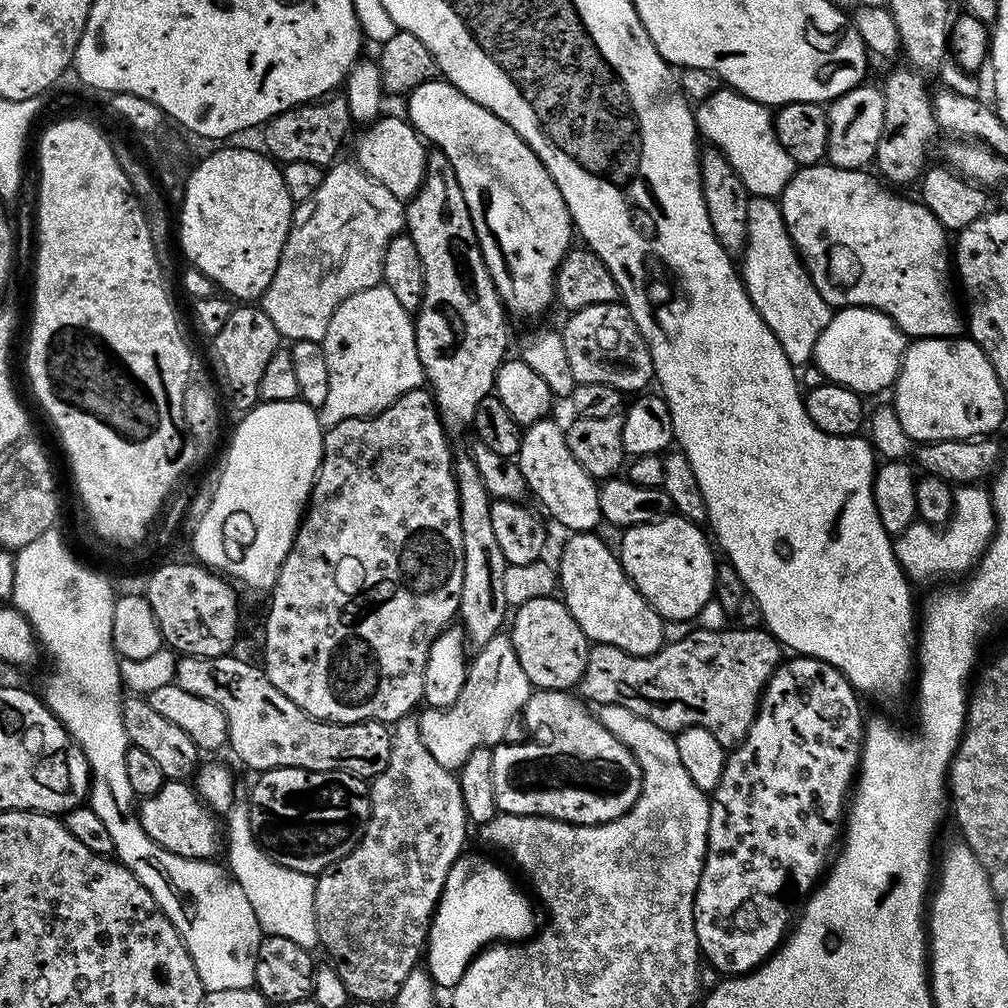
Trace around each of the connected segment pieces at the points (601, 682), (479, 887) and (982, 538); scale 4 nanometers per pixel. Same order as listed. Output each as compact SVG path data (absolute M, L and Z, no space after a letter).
M727 626L721 630L708 630L697 627L693 631L694 632L690 632L690 630L685 631L679 639L667 641L664 647L659 648L657 652L649 656L635 656L626 650L622 650L618 646L593 643L588 650L586 670L582 674L578 685L579 695L583 697L585 701L593 700L593 705L596 706L602 704L626 706L626 710L634 710L634 714L638 714L638 718L646 718L646 722L654 722L654 726L658 726L662 730L673 734L680 732L684 728L705 728L706 730L710 730L710 734L714 734L714 738L718 738L718 742L726 750L735 748L736 745L744 741L746 734L750 730L750 726L756 721L756 709L760 707L760 695L764 693L764 688L774 674L776 667L782 662L782 655L780 656L780 652L782 653L782 645L771 632L764 628Z
M462 854L454 862L444 883L440 901L436 904L435 912L432 913L432 923L428 925L426 971L431 976L433 985L440 987L441 984L445 990L455 988L472 958L493 942L523 942L529 939L538 928L536 912L532 909L533 901L531 899L528 901L516 889L515 882L494 861L487 860L484 856L468 855Z
M979 483L962 484L955 489L955 493L956 497L954 498L954 510L952 511L952 519L949 520L947 524L943 526L937 526L934 524L917 522L909 526L908 529L906 529L902 533L899 533L899 535L895 537L892 549L894 550L894 554L896 555L896 560L900 564L900 568L907 575L909 581L915 582L917 585L919 585L918 583L929 583L928 585L931 585L933 582L936 582L931 582L931 580L936 580L939 578L939 576L952 576L948 578L956 578L956 575L958 575L959 572L964 572L963 574L971 573L972 569L980 563L981 556L983 556L985 550L988 548L988 543L991 542L992 535L994 535L994 533L996 532L996 515L994 514L994 510L992 509L992 494L987 487L981 486Z

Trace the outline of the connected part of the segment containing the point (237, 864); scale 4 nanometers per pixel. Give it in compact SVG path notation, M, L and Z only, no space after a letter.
M233 803L226 813L226 819L227 871L246 893L250 910L254 910L254 918L258 918L261 933L290 938L290 942L298 942L298 946L315 949L318 944L318 930L314 918L315 879L298 870L290 870L265 854L250 826L247 803Z

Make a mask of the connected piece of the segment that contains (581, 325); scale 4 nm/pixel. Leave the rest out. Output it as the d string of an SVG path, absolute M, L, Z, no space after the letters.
M623 302L586 306L582 310L571 313L567 319L564 328L562 327L562 335L566 346L566 358L570 362L570 370L577 384L606 382L606 386L614 386L625 394L640 394L647 389L644 387L648 383L653 383L652 355L648 344L644 341L644 335L638 330L630 310Z

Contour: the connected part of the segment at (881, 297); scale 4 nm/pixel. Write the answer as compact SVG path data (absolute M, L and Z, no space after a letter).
M827 162L800 166L778 197L786 230L818 294L833 310L873 308L885 312L901 332L913 332L911 335L916 338L959 337L962 312L956 309L952 297L954 276L950 271L949 249L944 249L950 244L949 233L919 199L907 200L896 193L899 191L868 174L859 168L836 168Z

